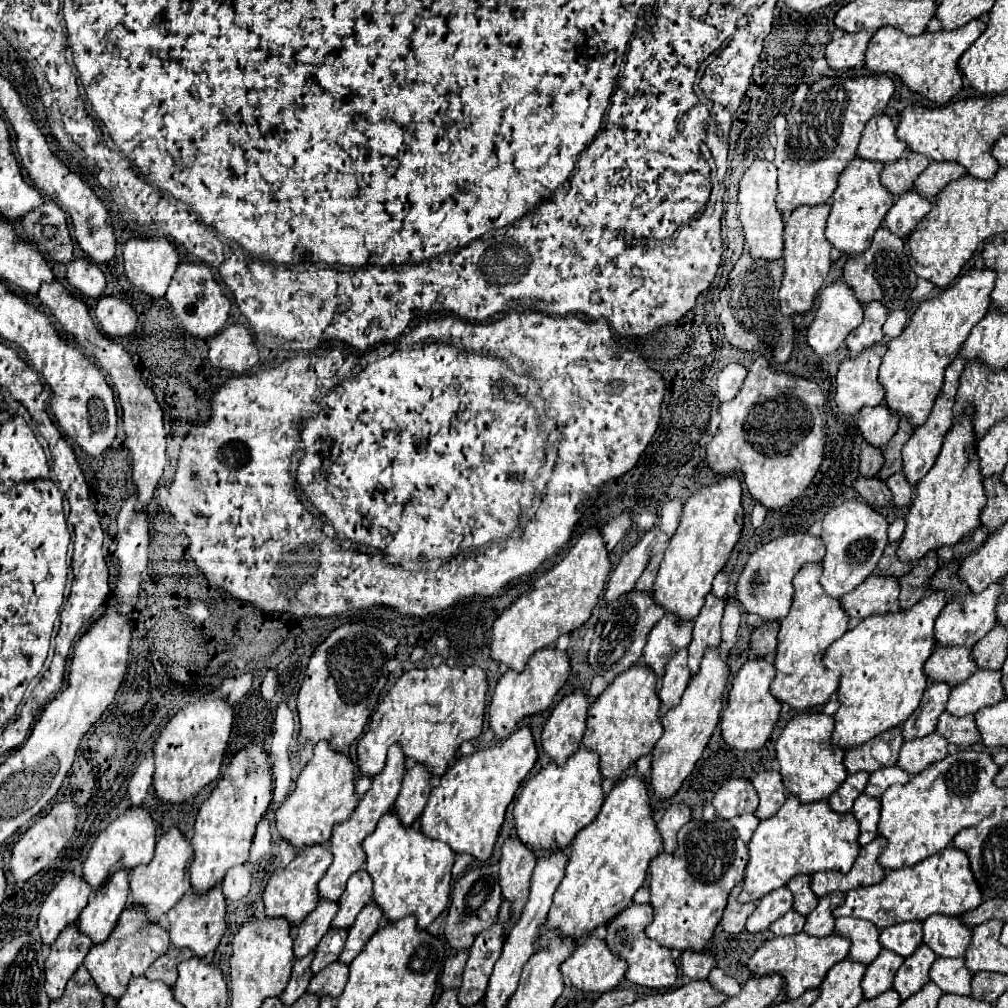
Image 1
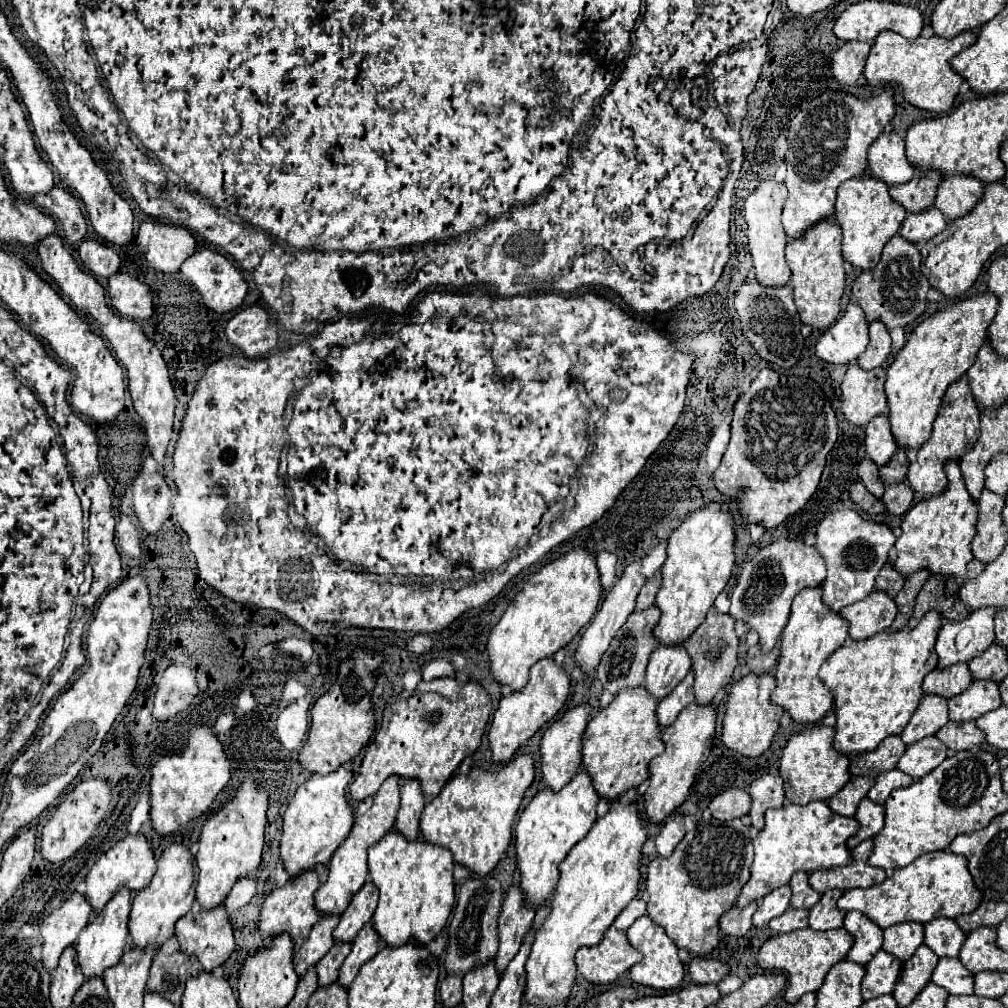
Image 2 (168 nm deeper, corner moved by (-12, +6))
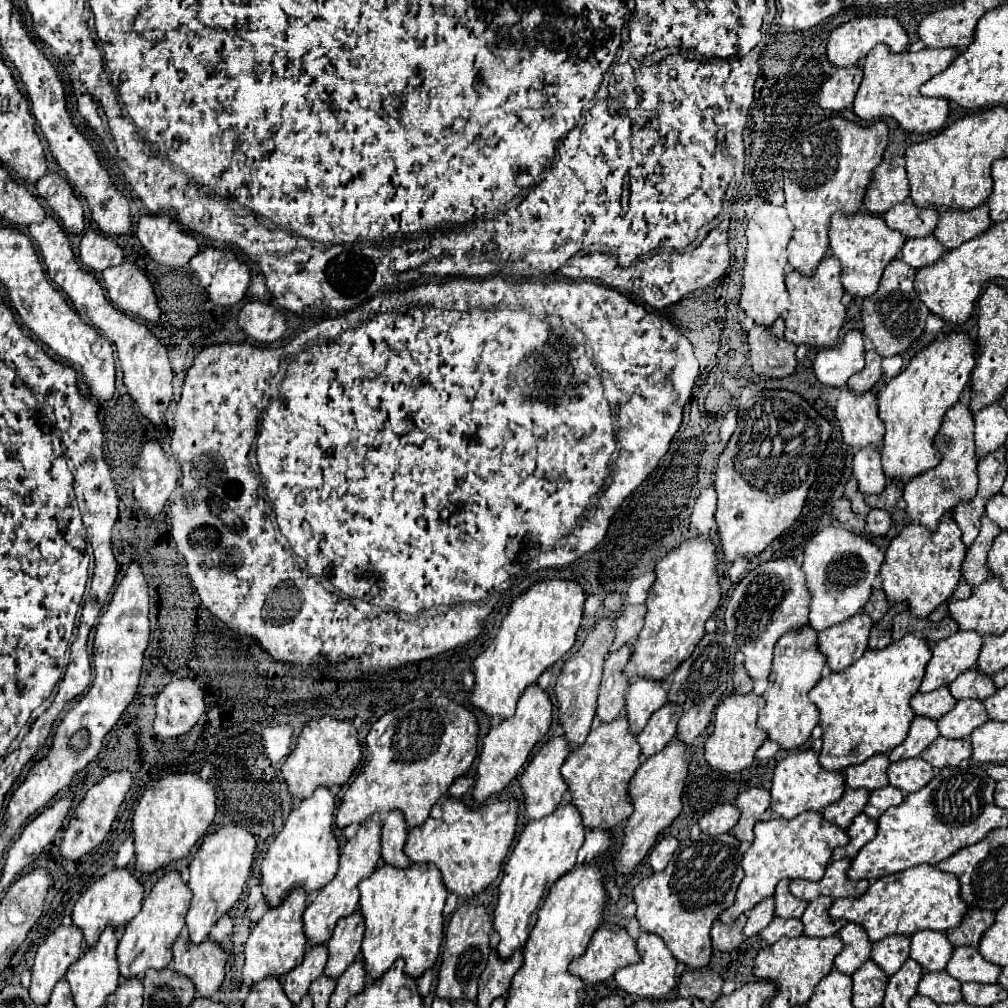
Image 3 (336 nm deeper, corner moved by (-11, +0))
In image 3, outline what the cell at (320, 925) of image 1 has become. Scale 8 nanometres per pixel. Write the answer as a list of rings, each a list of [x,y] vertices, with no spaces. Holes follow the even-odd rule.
[[[314,946],[306,952],[304,962],[290,970],[290,974],[286,974],[286,978],[282,980],[282,988],[294,1006],[298,1006],[302,996],[308,992],[308,986],[324,972],[326,960],[328,960],[326,946]]]

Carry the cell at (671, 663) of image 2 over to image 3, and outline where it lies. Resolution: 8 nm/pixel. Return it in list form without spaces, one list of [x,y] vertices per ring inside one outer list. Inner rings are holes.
[[[636,678],[626,692],[626,718],[630,722],[630,732],[638,734],[648,718],[666,704],[664,682],[654,682],[646,678]]]

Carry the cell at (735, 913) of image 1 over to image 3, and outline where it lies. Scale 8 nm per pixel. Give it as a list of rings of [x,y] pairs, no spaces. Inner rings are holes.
[[[738,916],[732,924],[724,924],[720,920],[714,922],[710,938],[712,938],[712,948],[720,952],[732,952],[742,944],[742,928],[746,924],[746,916]]]

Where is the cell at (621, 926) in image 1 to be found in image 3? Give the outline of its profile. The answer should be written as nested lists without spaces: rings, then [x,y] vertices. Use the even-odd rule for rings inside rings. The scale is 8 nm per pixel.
[[[644,932],[638,940],[638,950],[642,954],[642,960],[638,964],[632,964],[628,968],[620,968],[616,974],[614,974],[614,980],[616,984],[626,990],[628,994],[634,994],[634,996],[640,996],[640,998],[650,998],[650,1000],[658,1000],[658,998],[664,998],[666,994],[670,994],[676,986],[676,978],[674,978],[674,972],[676,972],[676,958],[670,954],[670,950],[666,948],[666,944],[662,942],[660,936],[656,934],[648,934]]]

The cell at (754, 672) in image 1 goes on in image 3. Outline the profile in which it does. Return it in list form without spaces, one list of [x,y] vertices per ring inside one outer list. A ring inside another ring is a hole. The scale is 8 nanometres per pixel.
[[[754,692],[730,694],[718,704],[714,718],[714,732],[704,742],[704,760],[710,764],[710,768],[720,772],[742,772],[754,762],[756,750],[766,740],[766,734],[756,726],[758,710],[762,706],[764,706],[764,698]]]

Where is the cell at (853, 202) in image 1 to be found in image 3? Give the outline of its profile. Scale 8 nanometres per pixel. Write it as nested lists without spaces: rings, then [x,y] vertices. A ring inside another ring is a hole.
[[[856,212],[854,216],[842,216],[834,214],[830,224],[830,252],[842,266],[842,284],[844,290],[854,298],[868,298],[868,294],[874,294],[878,290],[880,276],[890,260],[898,256],[902,250],[906,238],[886,226],[886,222],[874,214]]]

